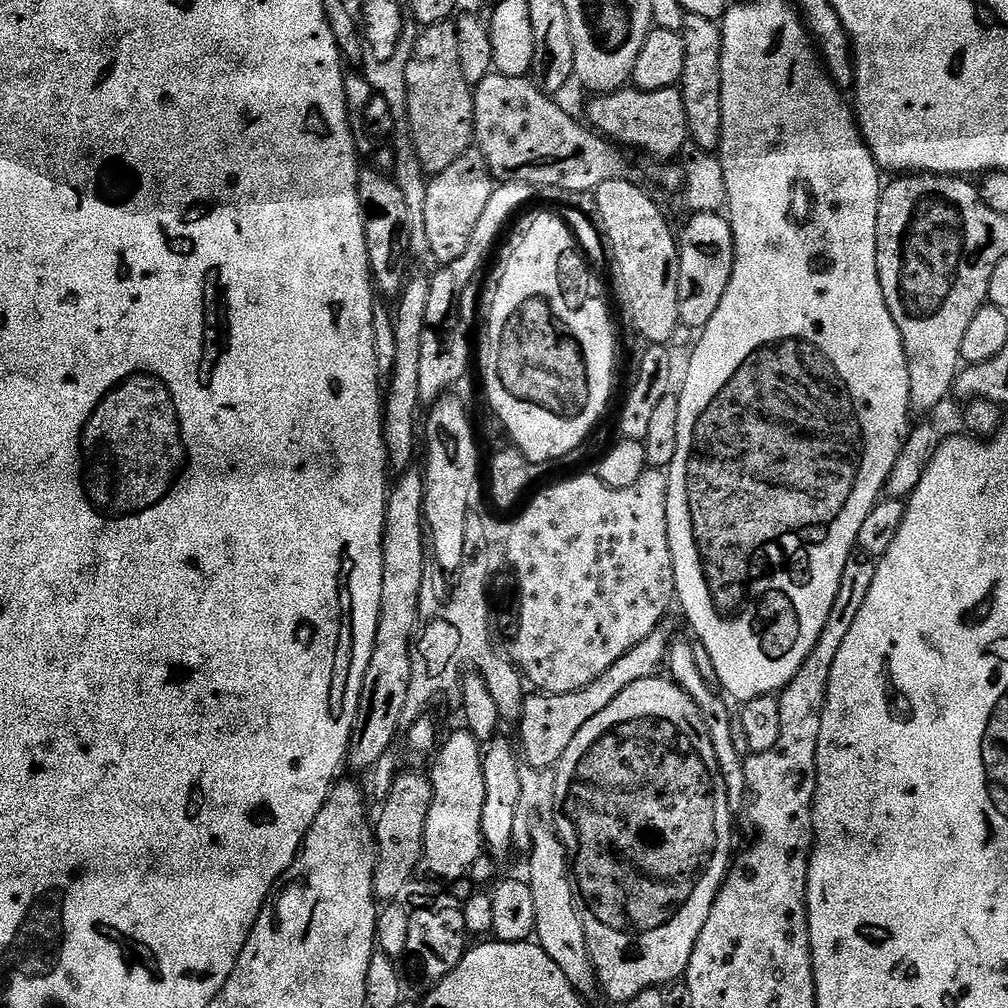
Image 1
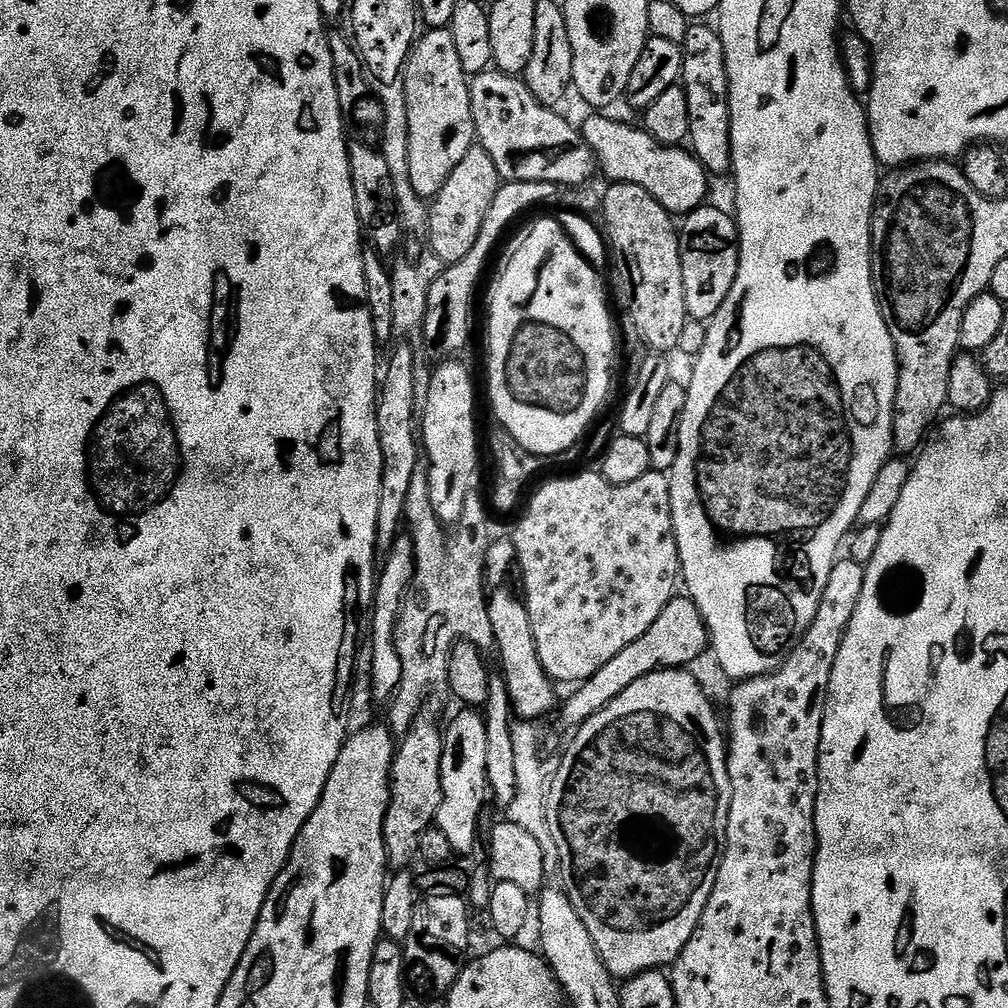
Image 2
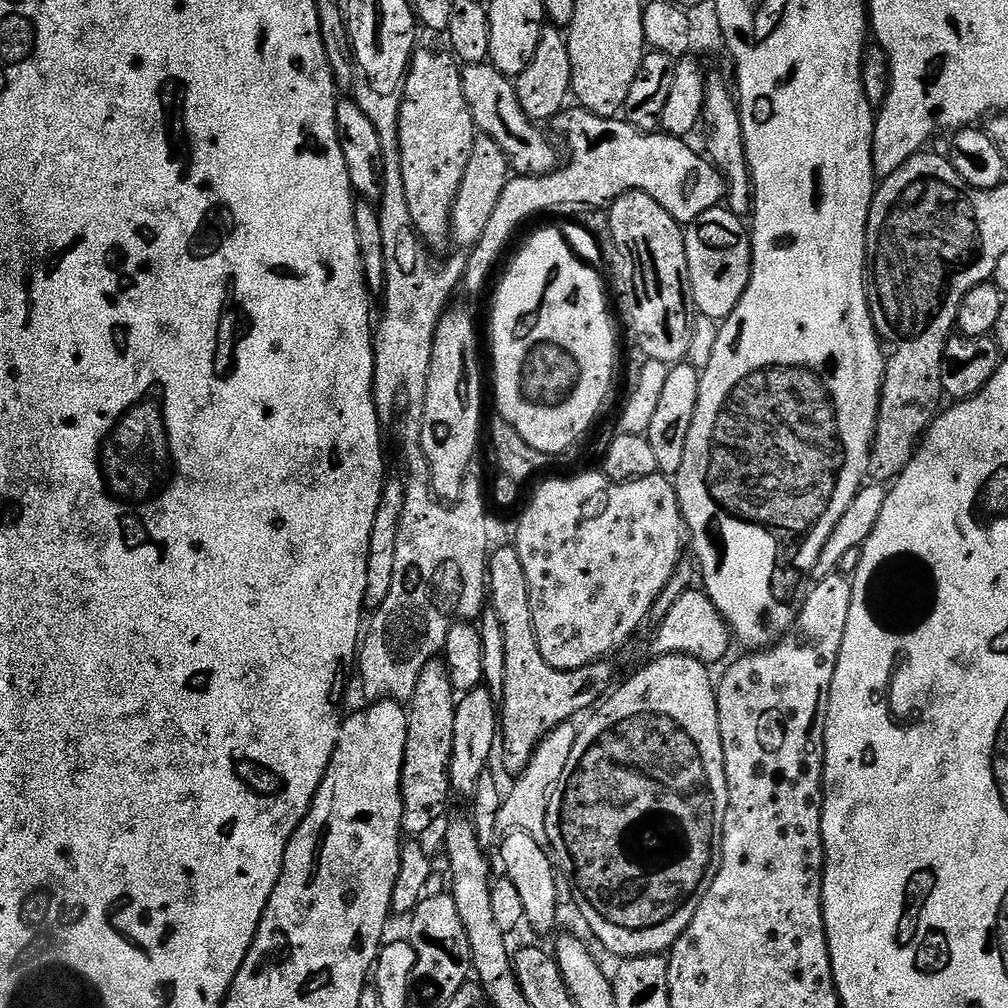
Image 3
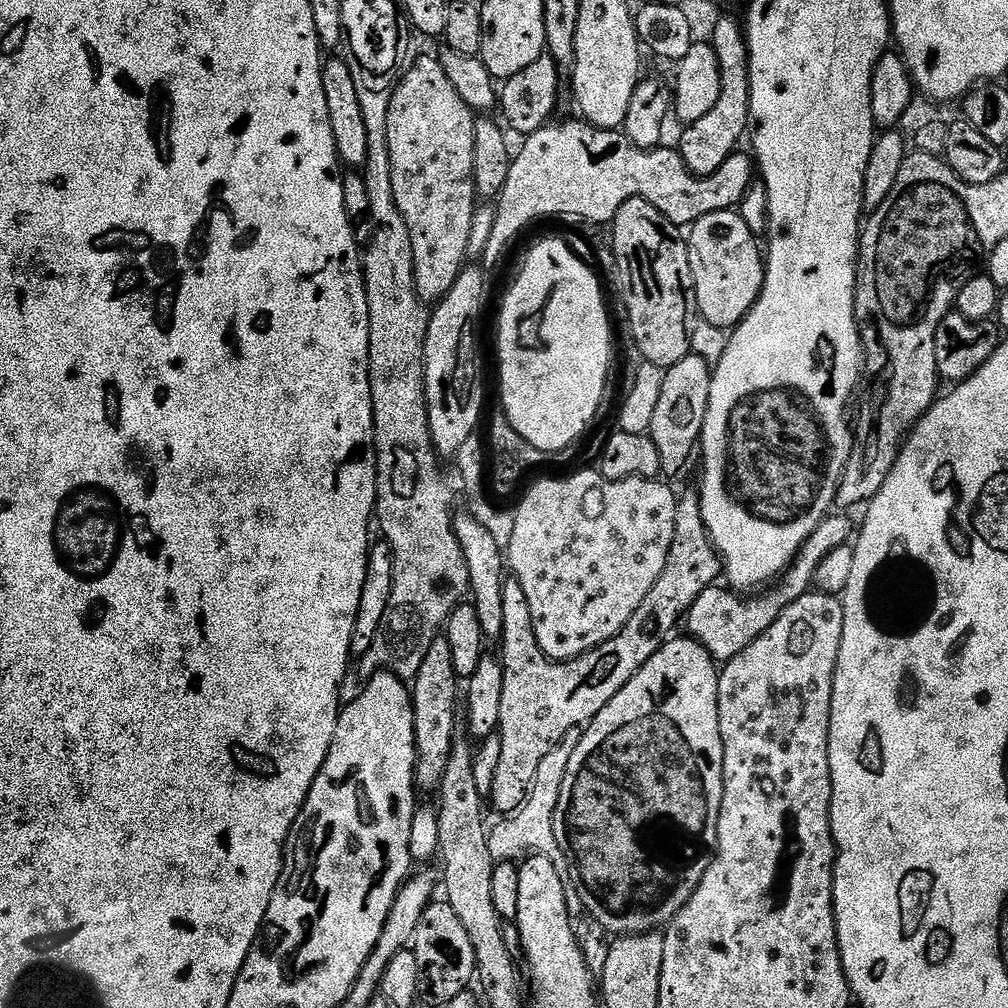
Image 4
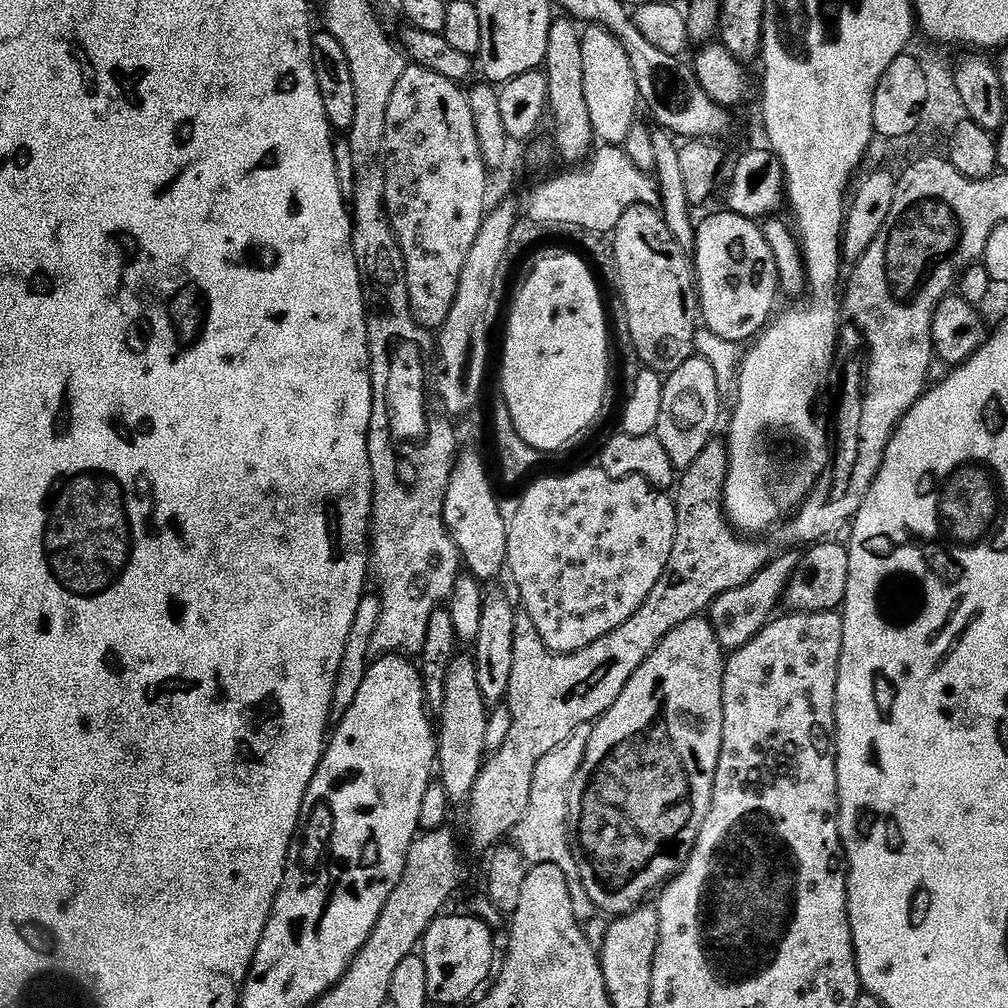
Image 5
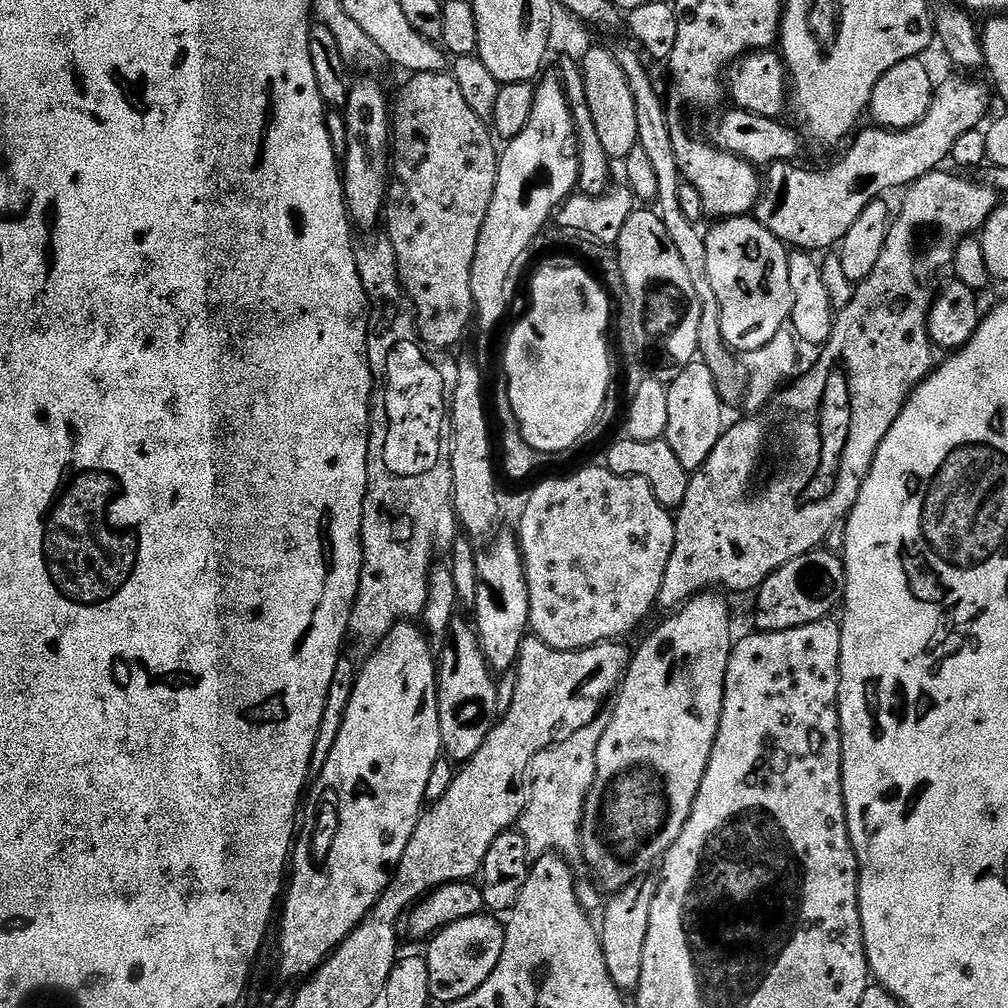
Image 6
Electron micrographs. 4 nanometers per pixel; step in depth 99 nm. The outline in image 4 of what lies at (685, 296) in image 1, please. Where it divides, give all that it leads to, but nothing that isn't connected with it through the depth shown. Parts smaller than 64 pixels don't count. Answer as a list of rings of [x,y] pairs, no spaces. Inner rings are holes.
[[[736,210],[715,212],[698,218],[698,222],[691,225],[687,241],[699,315],[714,327],[723,330],[735,328],[756,305],[764,285],[766,260],[762,255],[761,241]]]

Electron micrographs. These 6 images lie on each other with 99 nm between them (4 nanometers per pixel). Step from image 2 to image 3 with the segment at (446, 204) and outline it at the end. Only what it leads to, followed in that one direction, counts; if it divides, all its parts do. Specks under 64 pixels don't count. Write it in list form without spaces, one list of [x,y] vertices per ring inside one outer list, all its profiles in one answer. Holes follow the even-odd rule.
[[[480,134],[474,142],[474,150],[470,154],[470,162],[466,162],[466,174],[462,174],[462,186],[454,198],[452,207],[451,243],[463,250],[471,250],[486,234],[486,226],[494,209],[498,206],[498,198],[502,198],[502,190],[506,190],[510,179],[510,165],[506,154],[502,154],[502,146],[494,142],[494,138]]]

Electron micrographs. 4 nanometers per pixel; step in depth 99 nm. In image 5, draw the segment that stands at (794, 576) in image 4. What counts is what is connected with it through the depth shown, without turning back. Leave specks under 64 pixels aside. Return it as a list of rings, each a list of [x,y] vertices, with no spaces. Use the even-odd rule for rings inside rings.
[[[796,550],[785,552],[788,553],[777,560],[776,557],[769,559],[767,566],[757,576],[750,578],[746,586],[738,586],[738,590],[726,590],[726,594],[722,594],[712,603],[712,629],[725,650],[735,650],[749,644],[767,626],[769,620],[777,615],[776,607],[781,607],[784,592],[802,557]]]

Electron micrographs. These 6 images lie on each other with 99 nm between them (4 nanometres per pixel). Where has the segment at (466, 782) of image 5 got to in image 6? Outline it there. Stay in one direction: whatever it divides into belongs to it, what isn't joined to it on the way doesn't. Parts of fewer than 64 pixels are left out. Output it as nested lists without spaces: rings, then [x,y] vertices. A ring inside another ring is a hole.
[[[460,618],[453,623],[450,643],[444,650],[444,660],[442,656],[438,664],[436,694],[440,719],[440,742],[445,757],[453,762],[463,762],[474,758],[482,742],[486,742],[492,725],[498,719],[502,700],[500,704],[500,692],[496,689],[497,677],[488,667],[488,660],[480,645],[480,637],[477,636],[475,627],[469,621],[467,624],[463,618]]]

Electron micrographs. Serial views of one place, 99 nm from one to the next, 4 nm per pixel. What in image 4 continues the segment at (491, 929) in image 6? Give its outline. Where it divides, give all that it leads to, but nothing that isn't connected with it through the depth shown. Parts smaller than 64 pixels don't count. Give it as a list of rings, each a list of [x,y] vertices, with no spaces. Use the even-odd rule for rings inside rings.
[[[433,902],[422,914],[418,922],[414,951],[418,958],[418,974],[420,975],[420,995],[426,1001],[443,1006],[458,994],[469,991],[471,982],[476,976],[476,959],[474,946],[470,942],[470,934],[466,934],[466,926],[458,919],[458,914],[446,902]]]

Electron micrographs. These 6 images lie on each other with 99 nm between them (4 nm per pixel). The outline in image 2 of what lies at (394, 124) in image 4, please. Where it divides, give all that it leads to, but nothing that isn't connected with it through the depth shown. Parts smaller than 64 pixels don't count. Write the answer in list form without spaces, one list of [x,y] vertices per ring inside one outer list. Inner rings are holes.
[[[434,28],[425,31],[425,33],[425,36],[421,35],[409,50],[408,59],[404,64],[404,74],[406,106],[409,112],[410,182],[414,185],[414,194],[418,194],[424,201],[428,202],[431,201],[433,196],[438,195],[442,190],[442,186],[446,186],[446,178],[450,178],[450,174],[454,174],[454,166],[458,166],[458,162],[462,162],[462,158],[466,158],[466,150],[470,150],[477,143],[477,139],[474,114],[470,106],[470,77],[462,70],[462,61],[459,60],[458,53],[454,47],[454,34],[450,34],[447,28]]]

